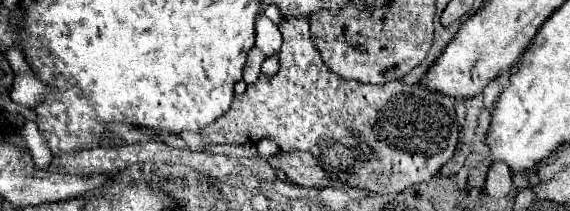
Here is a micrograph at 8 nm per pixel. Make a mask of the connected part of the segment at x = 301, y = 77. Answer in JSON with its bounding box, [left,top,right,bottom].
[182,16,458,194]

